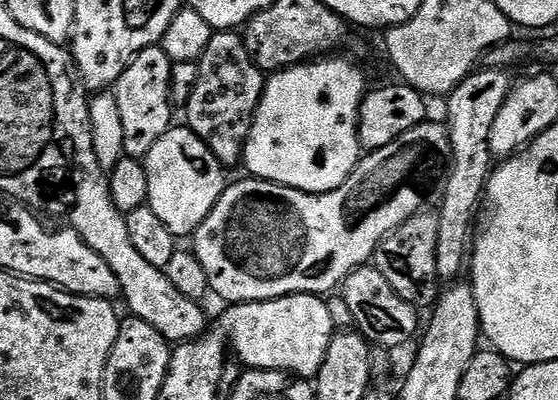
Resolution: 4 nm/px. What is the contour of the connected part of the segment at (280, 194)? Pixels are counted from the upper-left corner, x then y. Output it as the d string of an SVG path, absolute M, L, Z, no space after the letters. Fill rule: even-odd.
M426 121L407 129L407 133L403 133L398 139L391 141L391 145L383 145L383 149L368 152L358 163L357 168L349 174L347 181L343 181L343 185L339 185L334 191L325 191L321 195L310 195L308 191L297 191L294 187L284 187L266 179L254 179L252 177L244 177L245 179L239 180L238 183L230 182L219 197L215 209L211 209L209 216L201 222L199 229L194 231L191 236L191 242L193 242L191 250L193 254L199 257L199 265L203 265L203 270L207 272L210 292L214 296L217 294L219 298L226 299L224 302L229 305L234 303L258 303L268 299L278 299L284 295L319 295L325 297L336 292L344 283L345 278L356 267L364 267L372 260L373 254L377 251L377 246L391 232L399 229L399 225L403 225L403 221L420 215L422 211L426 210L427 205L440 204L441 194L445 188L445 179L449 176L450 157L451 145L449 144L448 126L444 122L432 123L432 121Z

